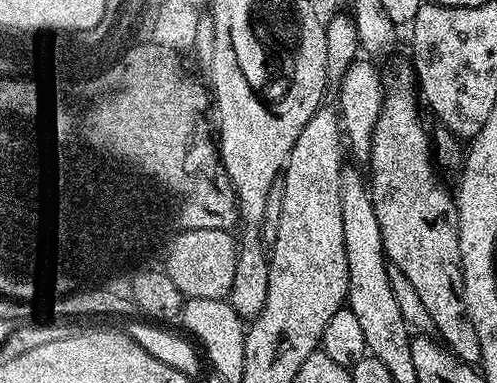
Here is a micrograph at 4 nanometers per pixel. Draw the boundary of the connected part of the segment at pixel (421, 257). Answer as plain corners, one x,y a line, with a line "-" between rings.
408,62
397,63
390,69
389,75
384,76
383,84
385,86
385,96
383,97
383,107
379,113
379,121
375,121
375,129
371,137
371,153
367,160
367,186
369,196
375,205
375,217
379,220
379,233
383,233
383,249
385,250
385,258
389,260
392,266
399,269
399,273
403,273
403,277
407,277
407,281
411,281
415,293
419,293
419,297
423,300
423,305
427,305
427,313
431,313
431,321
433,322
433,331
439,336
440,342
448,348
456,359
462,359
464,363
477,365
481,362
481,350
479,349
479,336
475,333
475,325
471,325
471,317
467,317
467,305
463,301
463,273
461,272
461,254
459,253
459,229
457,228
457,201
447,188
441,184
441,179
437,176
439,172
438,164
435,162
435,152
431,142
430,132
425,132
425,127
421,124
421,119
417,116
417,103
419,107
419,88
415,82
415,76
412,66

